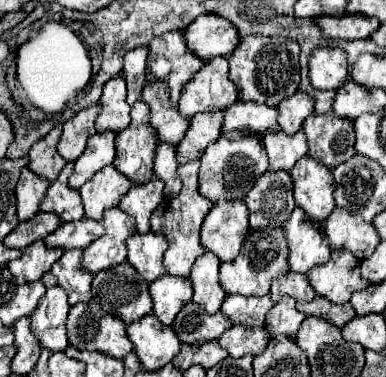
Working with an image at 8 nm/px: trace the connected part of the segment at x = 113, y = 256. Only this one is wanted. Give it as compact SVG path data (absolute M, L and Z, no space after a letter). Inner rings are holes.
M107 208L103 216L105 234L91 242L83 250L83 268L91 274L97 274L99 270L117 266L127 258L127 238L133 236L135 230L135 218L125 214L119 208Z

